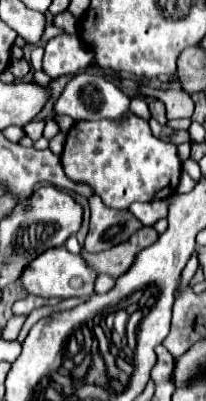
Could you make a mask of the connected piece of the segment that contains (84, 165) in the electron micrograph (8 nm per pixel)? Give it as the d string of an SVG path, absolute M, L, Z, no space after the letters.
M129 113L125 121L79 121L67 133L65 149L61 153L61 163L65 175L71 181L83 181L93 187L93 191L103 199L103 205L111 209L129 209L135 201L157 201L167 199L175 193L181 176L181 159L177 155L177 145L153 137L147 121Z

